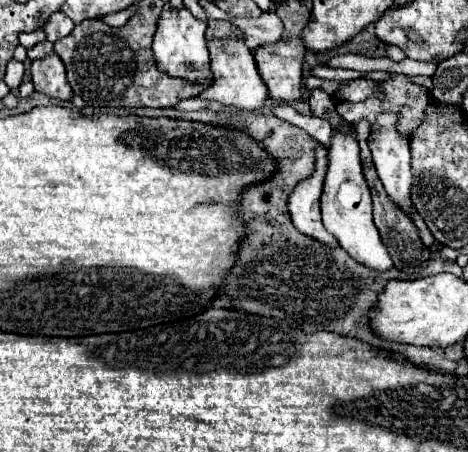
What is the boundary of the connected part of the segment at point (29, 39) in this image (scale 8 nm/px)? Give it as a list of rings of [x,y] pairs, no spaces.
[[[42,28],[36,30],[36,32],[30,32],[30,34],[22,32],[22,34],[20,34],[20,44],[22,44],[26,50],[30,50],[30,48],[34,48],[38,42],[42,42],[44,38],[46,38],[46,34],[44,34]]]

